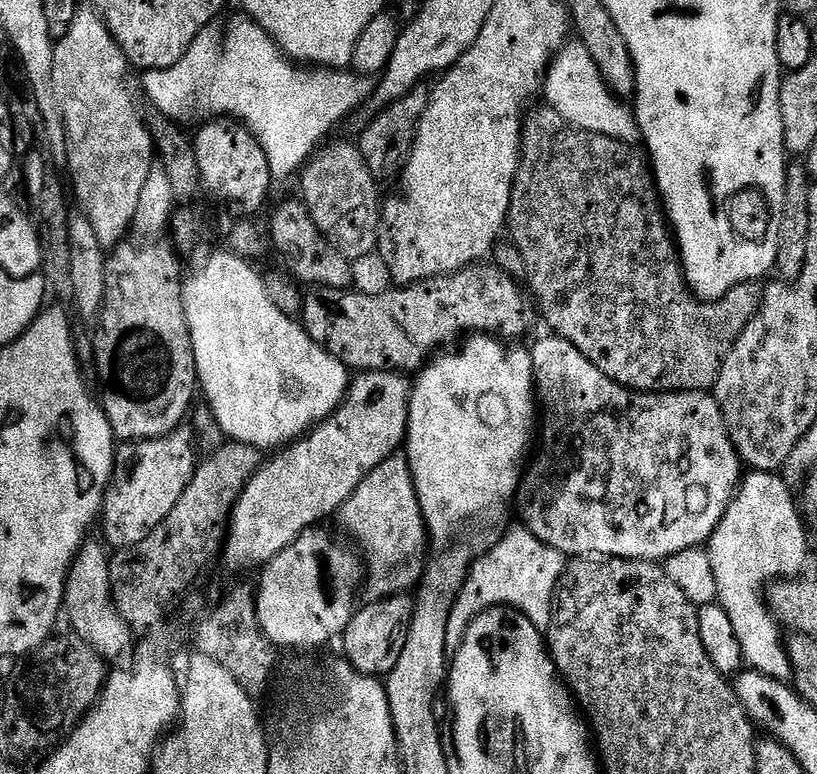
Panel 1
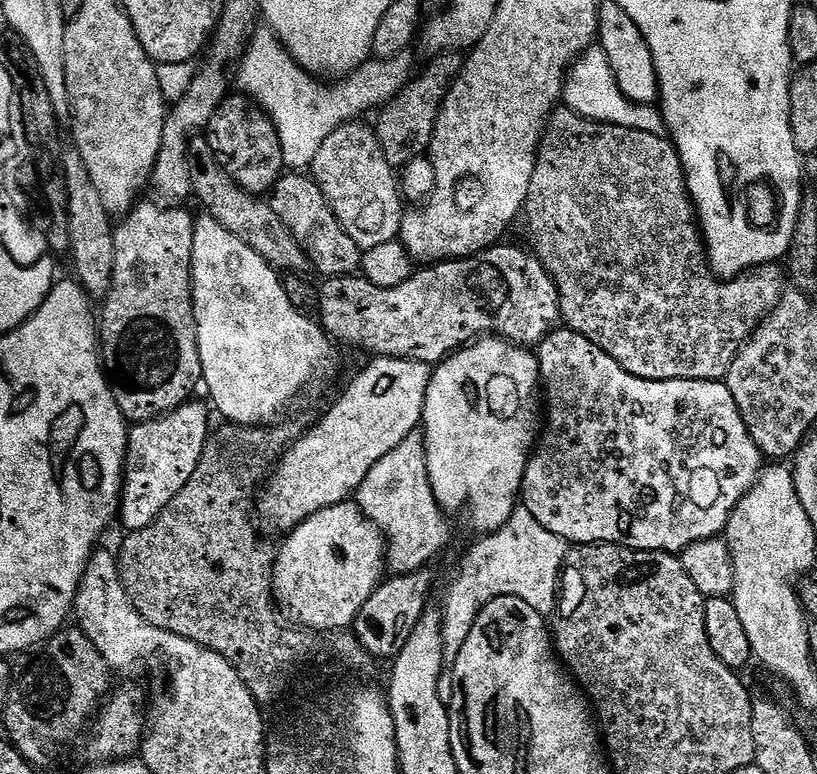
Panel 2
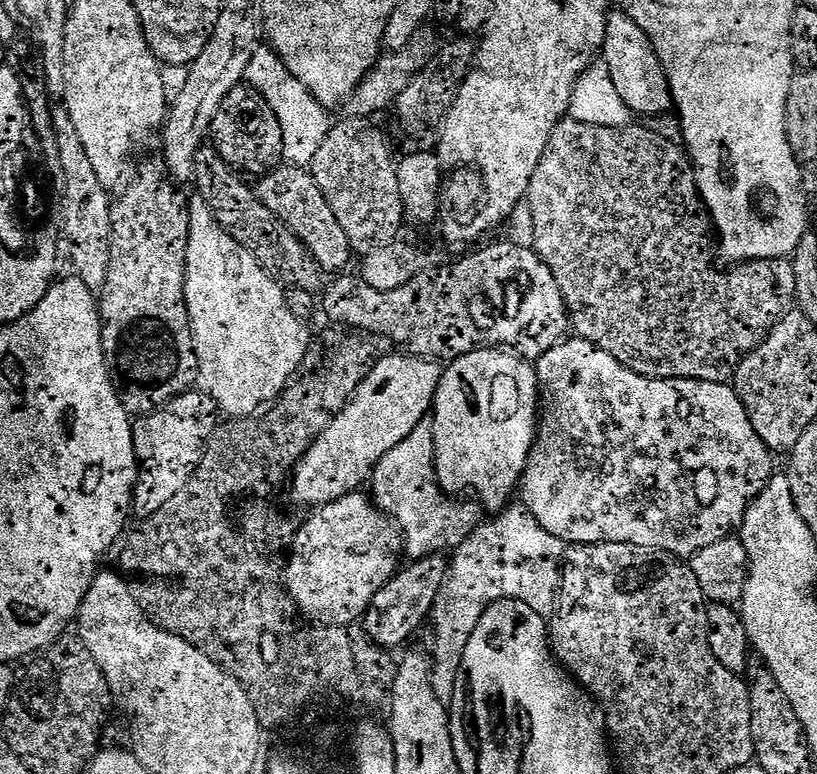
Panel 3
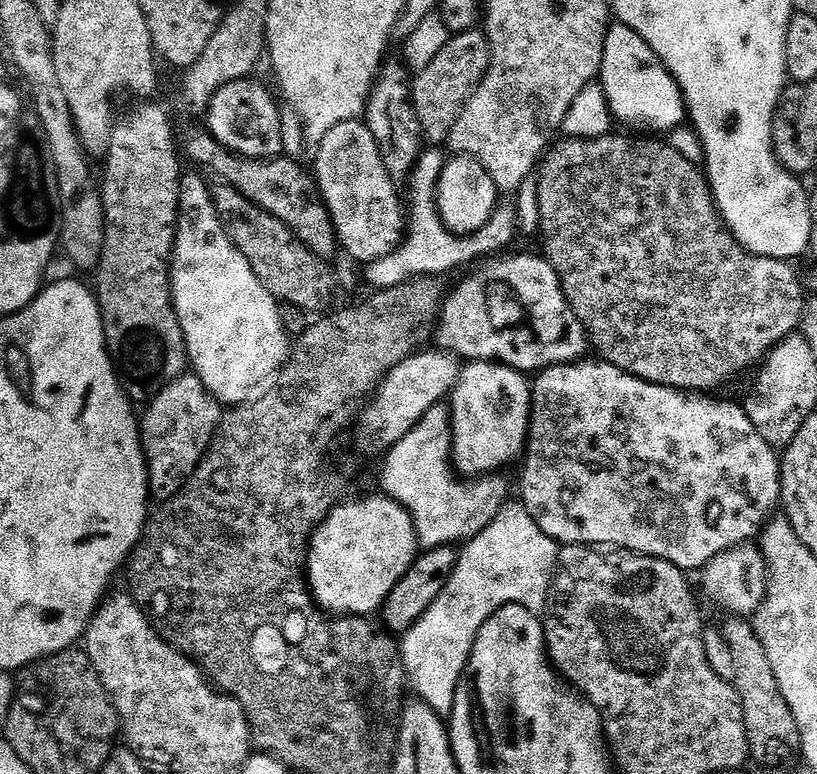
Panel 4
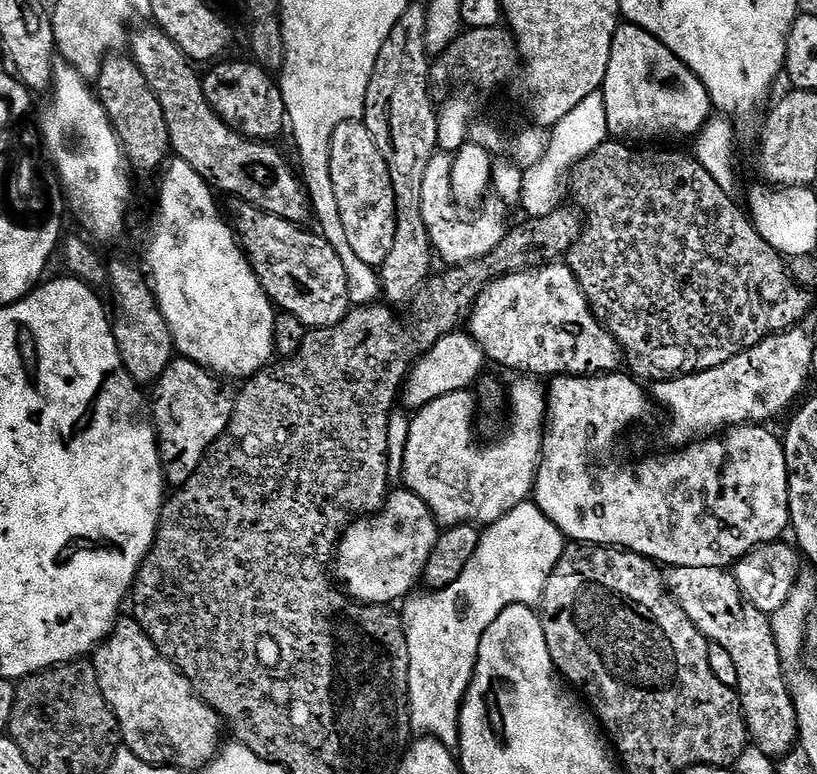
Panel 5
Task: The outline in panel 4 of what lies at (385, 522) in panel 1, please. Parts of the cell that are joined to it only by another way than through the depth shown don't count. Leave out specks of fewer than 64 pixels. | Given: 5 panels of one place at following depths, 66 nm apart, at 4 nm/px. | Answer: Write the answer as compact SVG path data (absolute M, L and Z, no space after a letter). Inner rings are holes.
M441 402L426 410L426 414L413 426L410 434L406 434L406 438L399 440L383 457L378 480L384 483L383 495L397 500L410 513L416 527L419 547L427 550L447 544L459 545L473 540L478 533L486 530L486 526L490 526L490 522L509 499L508 484L502 477L500 474L489 474L464 479L458 475L452 462L452 414L449 405Z

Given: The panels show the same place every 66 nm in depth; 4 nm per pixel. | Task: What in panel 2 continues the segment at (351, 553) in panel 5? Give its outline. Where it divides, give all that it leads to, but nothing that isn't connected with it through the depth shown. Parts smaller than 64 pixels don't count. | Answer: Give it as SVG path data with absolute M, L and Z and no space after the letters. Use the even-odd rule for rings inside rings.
M355 502L335 504L318 513L318 518L305 518L300 524L301 536L284 548L277 567L278 586L297 624L307 622L319 628L343 625L351 629L370 594L382 583L380 571L384 564L386 568L386 537Z

